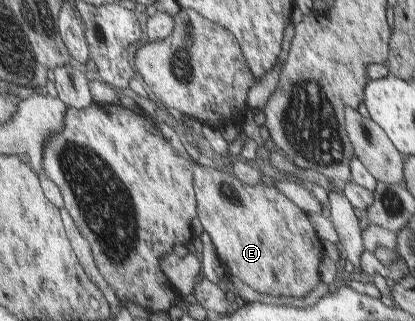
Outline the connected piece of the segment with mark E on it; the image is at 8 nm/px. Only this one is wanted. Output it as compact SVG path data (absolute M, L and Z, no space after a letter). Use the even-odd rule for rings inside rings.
M195 164L196 218L207 232L215 254L228 276L237 277L257 293L305 297L319 281L317 263L321 243L305 213L275 186L243 184L225 170Z

